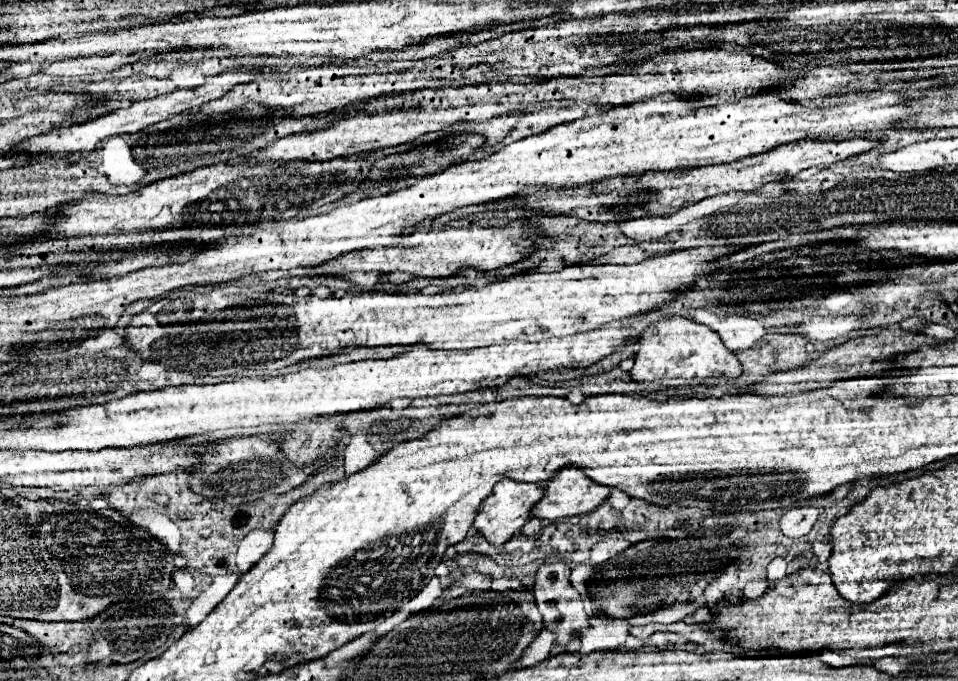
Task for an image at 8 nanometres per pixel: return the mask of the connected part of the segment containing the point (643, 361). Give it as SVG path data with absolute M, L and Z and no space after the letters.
M668 318L662 320L660 326L648 328L640 338L640 350L634 360L634 368L630 372L632 380L658 384L662 388L688 388L702 384L704 378L738 378L742 374L742 366L734 352L730 352L720 336L712 332L708 326L698 324L686 318Z

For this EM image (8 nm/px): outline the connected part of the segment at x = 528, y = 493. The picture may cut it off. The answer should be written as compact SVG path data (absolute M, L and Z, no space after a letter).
M504 478L504 482L496 484L496 492L492 492L484 500L484 504L482 504L482 508L480 508L480 512L478 512L476 520L474 520L474 528L490 544L500 546L500 544L508 542L512 536L520 534L520 528L532 516L532 506L536 506L536 502L540 502L542 496L544 496L544 488L538 486L538 484L516 484L510 478Z

